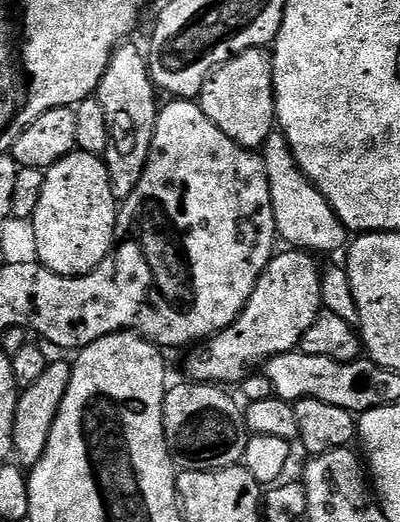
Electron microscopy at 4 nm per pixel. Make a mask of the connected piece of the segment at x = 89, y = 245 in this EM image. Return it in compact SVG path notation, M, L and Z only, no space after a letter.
M68 154L50 170L45 171L43 192L39 195L39 208L35 208L31 219L33 242L37 245L36 261L51 272L68 278L78 278L99 268L99 264L103 264L103 260L112 252L117 241L118 209L119 201L112 194L112 182L104 161L96 154Z

